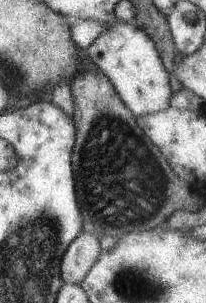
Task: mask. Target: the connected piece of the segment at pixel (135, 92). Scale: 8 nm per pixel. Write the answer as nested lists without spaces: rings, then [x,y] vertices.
[[[118,21],[106,25],[105,30],[86,48],[90,60],[108,78],[120,101],[133,116],[143,116],[169,108],[169,99],[173,94],[169,88],[169,74],[158,57],[152,40],[137,26]]]

